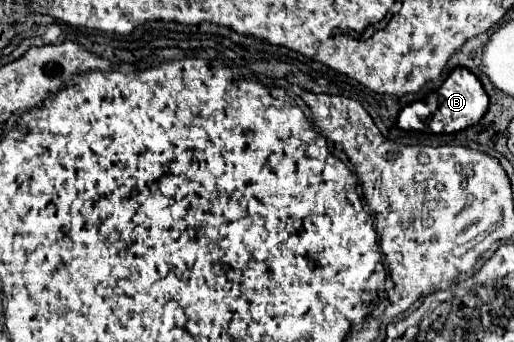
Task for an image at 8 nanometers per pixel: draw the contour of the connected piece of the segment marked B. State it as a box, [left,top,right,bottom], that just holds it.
[397,67,489,133]

